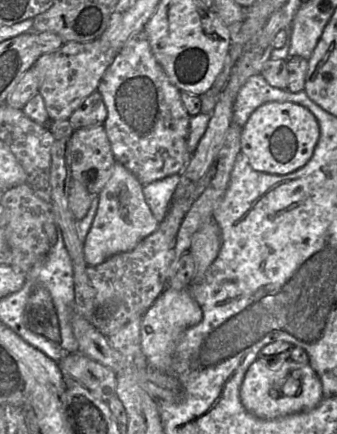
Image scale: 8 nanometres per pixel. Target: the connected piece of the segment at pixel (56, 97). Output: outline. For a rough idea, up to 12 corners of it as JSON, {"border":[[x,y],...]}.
{"border":[[96,39],[41,55],[49,119],[68,120],[119,50]]}

